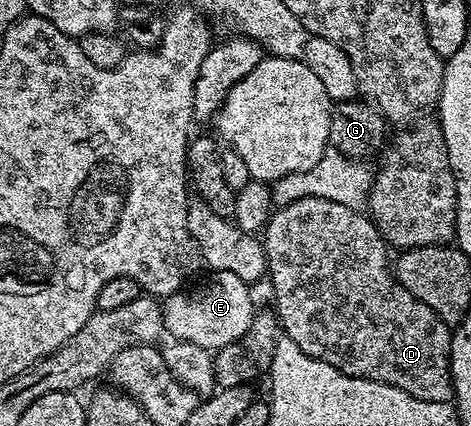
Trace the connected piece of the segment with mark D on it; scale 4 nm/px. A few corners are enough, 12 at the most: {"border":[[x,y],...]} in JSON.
{"border":[[364,210],[263,230],[283,335],[356,379],[452,400],[451,327]]}

